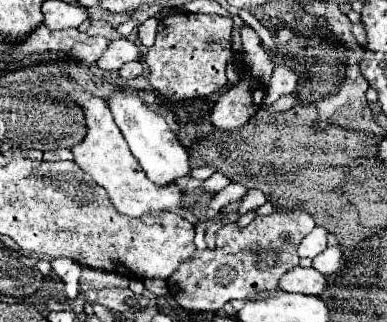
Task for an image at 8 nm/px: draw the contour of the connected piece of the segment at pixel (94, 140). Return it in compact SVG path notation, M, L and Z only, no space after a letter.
M65 74L59 78L53 78L53 82L65 90L71 90L71 96L77 96L79 104L83 106L85 120L87 120L87 134L85 134L83 142L73 148L73 156L75 156L75 162L79 164L79 168L83 172L87 172L99 186L103 186L109 192L113 206L127 216L143 216L149 210L181 210L183 196L181 196L177 184L167 184L167 186L159 188L159 186L151 184L151 180L147 180L147 176L143 176L139 162L129 152L127 142L123 140L117 124L113 122L113 116L111 116L111 110L107 108L107 104L101 98L91 96L81 84L67 80Z

